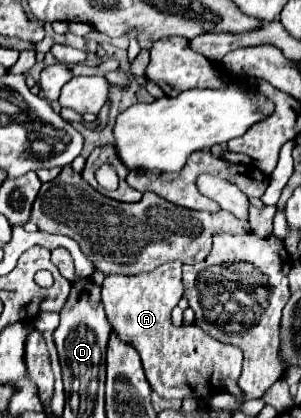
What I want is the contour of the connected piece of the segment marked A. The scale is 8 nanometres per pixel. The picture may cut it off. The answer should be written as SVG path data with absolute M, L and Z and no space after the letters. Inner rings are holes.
M167 262L151 272L135 276L109 274L103 280L103 304L107 320L121 342L129 342L141 356L143 370L151 390L161 398L201 398L213 394L215 384L221 378L237 380L242 369L242 352L230 344L224 344L205 334L195 326L175 328L171 324L173 302L181 300L181 262ZM187 384L195 384L189 388Z

